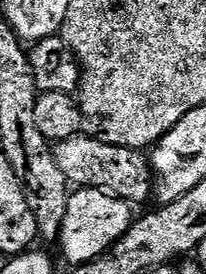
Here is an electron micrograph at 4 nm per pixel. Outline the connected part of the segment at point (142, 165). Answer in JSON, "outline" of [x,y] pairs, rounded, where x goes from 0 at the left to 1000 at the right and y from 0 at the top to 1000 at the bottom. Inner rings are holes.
{"outline":[[[388,489],[330,511],[282,515],[257,544],[277,602],[296,613],[330,675],[369,690],[466,686],[495,701],[534,701],[549,715],[583,715],[641,752],[670,752],[714,726],[723,734],[738,726],[743,602],[689,551],[519,526],[456,489]]]}

